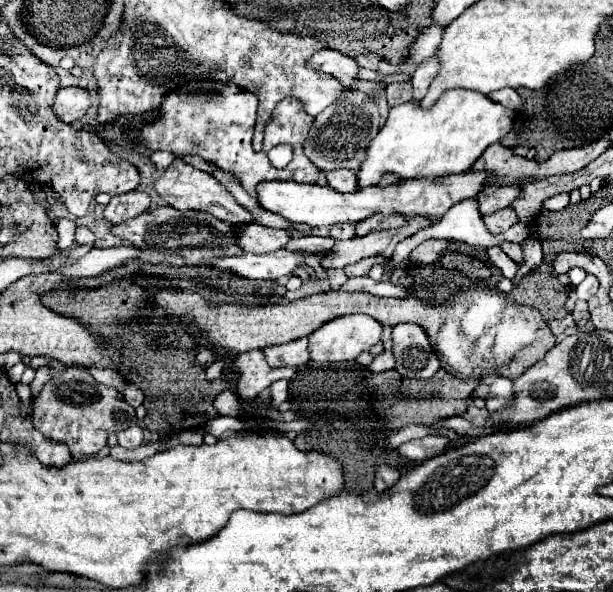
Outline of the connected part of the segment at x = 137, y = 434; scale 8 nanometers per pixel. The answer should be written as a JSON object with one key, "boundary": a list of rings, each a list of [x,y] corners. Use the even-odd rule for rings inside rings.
{"boundary":[[[132,425],[126,431],[118,433],[118,445],[122,445],[124,449],[136,449],[142,443],[144,443],[144,429],[140,429],[138,425]]]}

